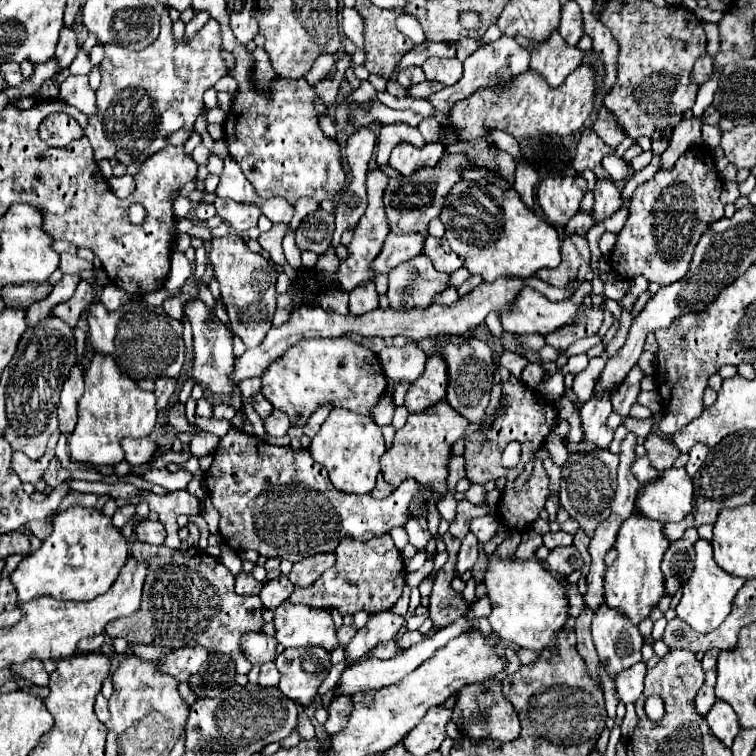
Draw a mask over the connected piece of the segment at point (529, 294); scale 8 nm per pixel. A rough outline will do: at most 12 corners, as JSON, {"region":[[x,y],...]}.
{"region":[[526,286],[502,314],[502,328],[546,336],[576,324],[580,290],[550,302]]}

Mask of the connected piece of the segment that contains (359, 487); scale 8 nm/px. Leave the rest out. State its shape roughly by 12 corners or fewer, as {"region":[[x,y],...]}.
{"region":[[332,408],[310,444],[332,484],[368,494],[380,472],[380,426]]}

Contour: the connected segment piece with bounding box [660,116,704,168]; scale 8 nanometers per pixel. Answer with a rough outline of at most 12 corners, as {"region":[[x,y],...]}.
{"region":[[682,118],[662,154],[668,168],[692,144],[700,146],[702,118]]}

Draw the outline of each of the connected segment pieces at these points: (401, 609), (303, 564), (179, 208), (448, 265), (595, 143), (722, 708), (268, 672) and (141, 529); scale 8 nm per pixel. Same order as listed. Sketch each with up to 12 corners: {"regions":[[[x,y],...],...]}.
{"regions":[[[405,585],[400,599],[391,609],[404,616],[409,608],[411,588]],[[314,554],[296,562],[288,578],[294,586],[310,586],[334,554]],[[179,196],[173,205],[177,219],[185,218],[193,204]],[[428,236],[424,254],[436,270],[452,274],[462,258],[450,250],[446,238]],[[588,128],[576,148],[574,168],[578,172],[602,172],[608,146]],[[716,700],[706,714],[714,736],[728,748],[740,732],[736,712]],[[274,662],[260,668],[260,686],[278,686],[280,672]],[[142,520],[134,532],[146,544],[164,544],[160,520]]]}

